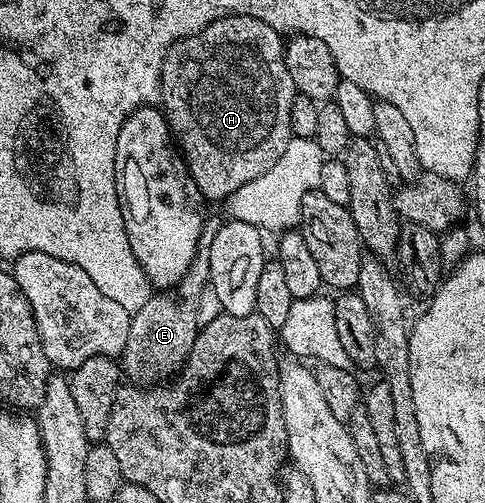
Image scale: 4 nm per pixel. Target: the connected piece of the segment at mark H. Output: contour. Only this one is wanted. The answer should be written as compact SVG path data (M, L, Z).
M225 16L195 36L177 40L162 63L160 107L170 134L207 201L233 197L240 186L261 181L265 172L278 164L292 141L292 102L295 98L292 74L288 74L283 33L268 22L251 16Z

